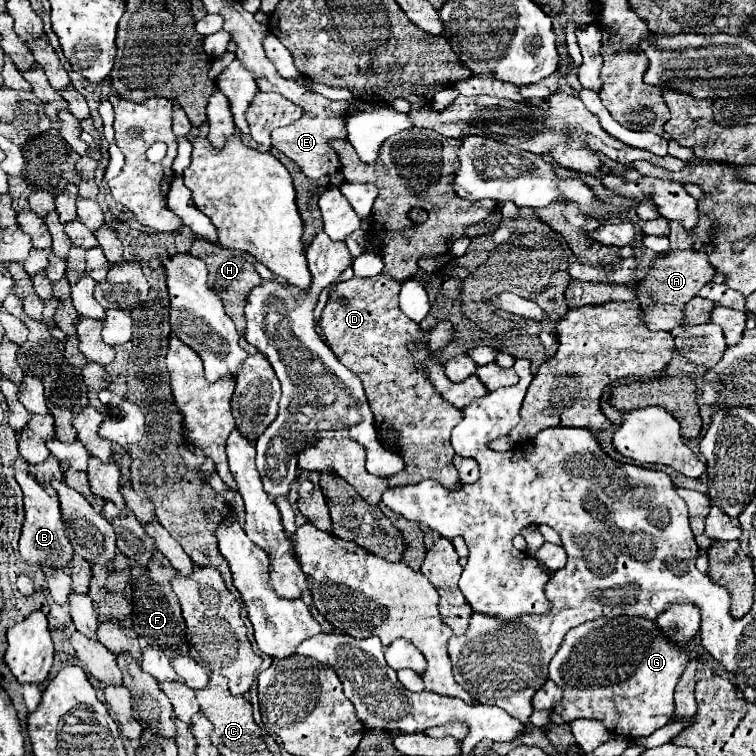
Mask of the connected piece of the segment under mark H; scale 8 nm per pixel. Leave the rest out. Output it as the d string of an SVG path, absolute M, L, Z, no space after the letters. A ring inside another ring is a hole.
M195 240L191 246L191 254L205 260L207 270L209 270L209 286L215 288L217 296L223 300L225 304L225 314L235 322L237 332L245 334L245 318L243 318L243 306L245 306L245 296L249 294L251 288L255 288L257 284L261 284L261 278L257 274L257 270L253 268L255 258L249 256L247 252L241 250L229 250L205 240Z

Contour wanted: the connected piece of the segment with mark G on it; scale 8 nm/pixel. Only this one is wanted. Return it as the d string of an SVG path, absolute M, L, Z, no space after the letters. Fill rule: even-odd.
M615 616L615 618L599 618L593 622L585 622L567 632L559 652L553 656L549 664L549 680L553 680L559 688L563 688L561 702L553 708L567 724L579 718L591 718L605 724L611 734L635 740L653 734L657 728L665 726L673 714L673 692L679 676L683 674L689 662L689 648L681 652L681 648L673 648L661 632L657 632L657 624L651 620Z

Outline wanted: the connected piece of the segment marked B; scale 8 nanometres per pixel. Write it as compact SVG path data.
M15 470L15 480L19 482L23 490L23 504L25 504L25 522L23 522L23 532L19 538L19 552L21 558L29 564L39 564L39 566L67 566L73 558L73 548L65 536L65 526L61 522L61 510L59 502L51 498L33 478L31 470Z

